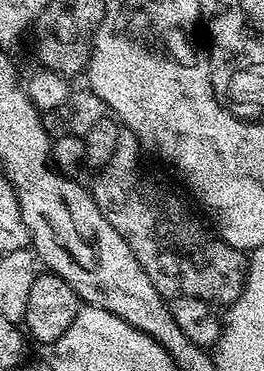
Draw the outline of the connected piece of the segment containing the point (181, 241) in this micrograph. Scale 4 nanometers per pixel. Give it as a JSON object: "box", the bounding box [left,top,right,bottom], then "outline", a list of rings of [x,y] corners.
{"box":[92,131,247,349],"outline":[[[119,131],[118,145],[112,158],[106,163],[106,167],[95,175],[98,177],[95,178],[94,184],[92,183],[94,201],[100,208],[100,214],[104,214],[116,234],[120,234],[124,242],[128,242],[136,262],[140,262],[144,274],[148,274],[152,286],[156,288],[156,294],[160,294],[172,318],[176,320],[176,326],[180,326],[180,330],[184,330],[184,334],[188,334],[192,342],[209,349],[217,345],[226,313],[246,288],[247,253],[225,244],[186,209],[185,202],[176,193],[169,192],[164,185],[157,184],[150,176],[145,176],[138,165],[138,152],[140,153],[138,139],[130,132]]]}

